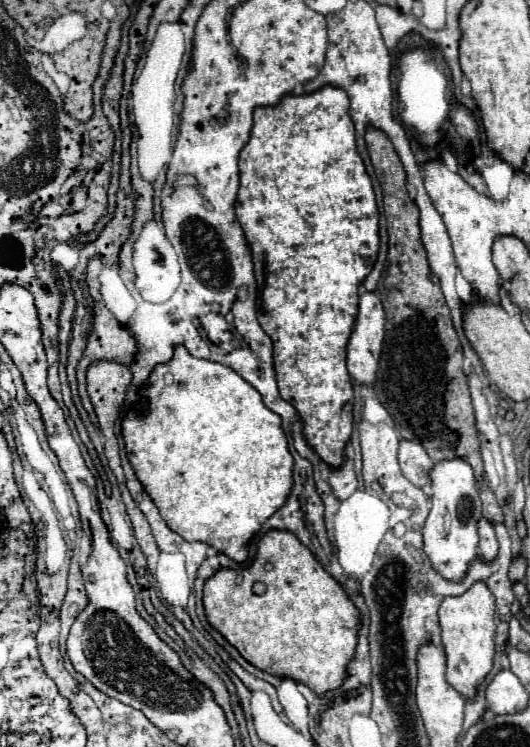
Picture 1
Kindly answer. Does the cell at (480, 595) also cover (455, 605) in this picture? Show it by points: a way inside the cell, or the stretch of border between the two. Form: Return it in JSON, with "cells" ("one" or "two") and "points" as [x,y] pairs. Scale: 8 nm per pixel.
{"cells":"one","points":[[467,599]]}

